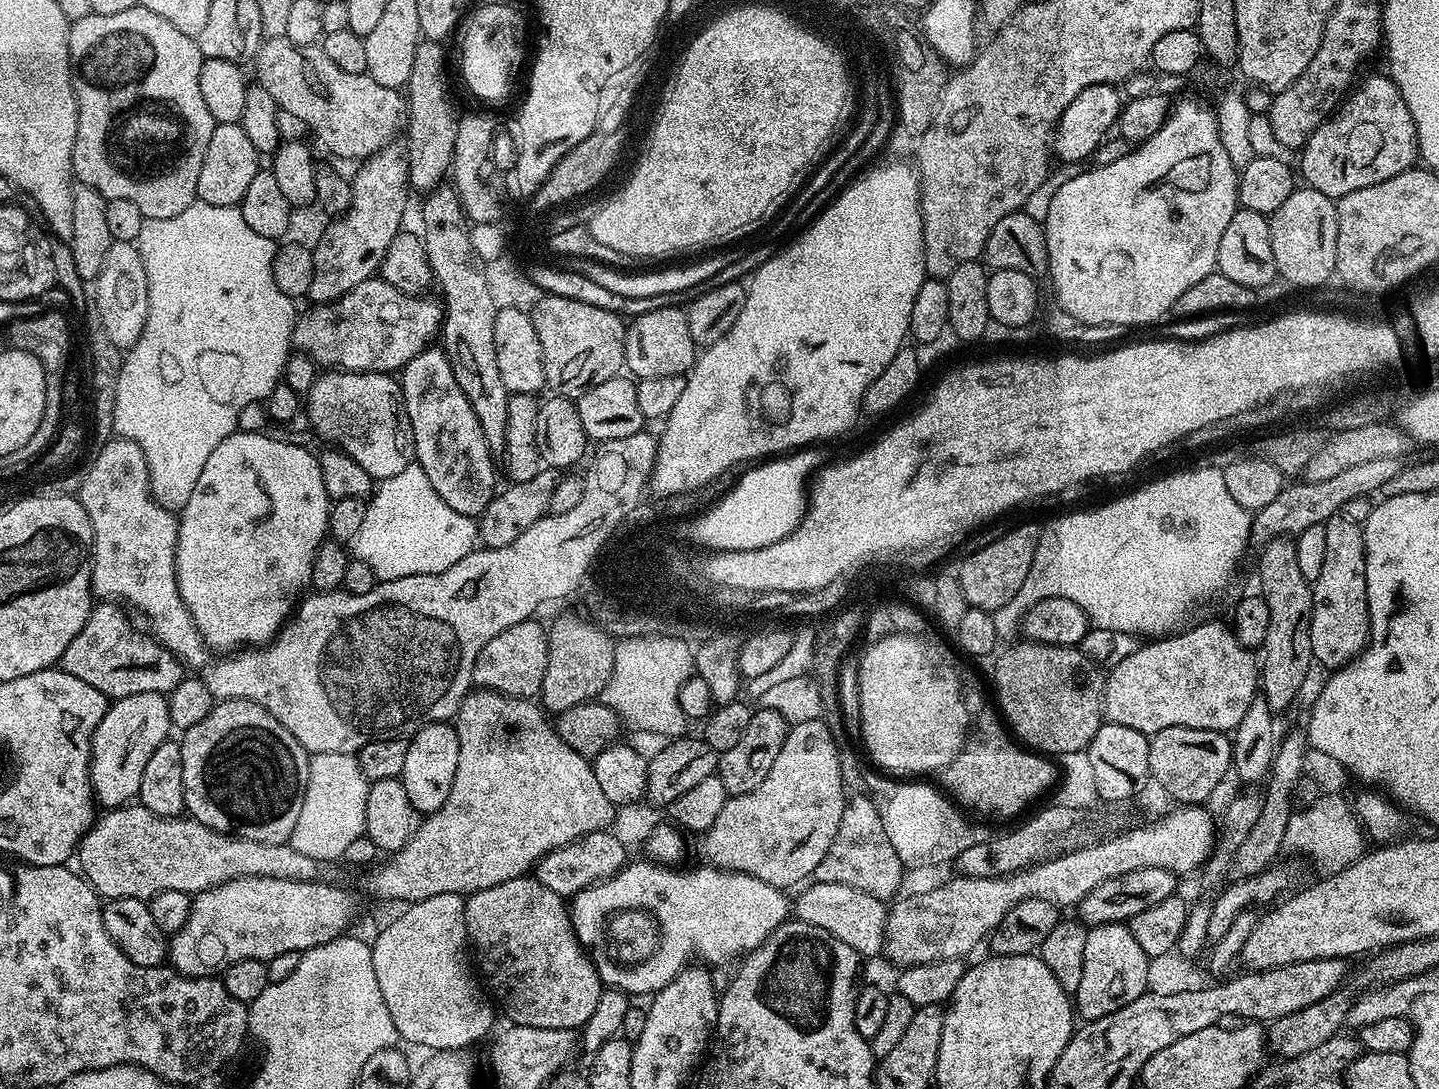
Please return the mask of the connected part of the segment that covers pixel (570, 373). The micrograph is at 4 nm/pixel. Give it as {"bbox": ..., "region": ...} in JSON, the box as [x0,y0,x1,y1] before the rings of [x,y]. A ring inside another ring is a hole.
{"bbox":[530,295,626,402],"region":[[[541,295],[541,300],[533,308],[530,315],[534,322],[534,330],[538,330],[538,342],[542,342],[542,358],[544,359],[544,377],[547,387],[557,396],[567,396],[575,402],[583,392],[597,388],[602,382],[621,375],[625,367],[624,337],[626,324],[615,312],[604,309],[599,303],[587,304],[575,301],[574,298]]]}

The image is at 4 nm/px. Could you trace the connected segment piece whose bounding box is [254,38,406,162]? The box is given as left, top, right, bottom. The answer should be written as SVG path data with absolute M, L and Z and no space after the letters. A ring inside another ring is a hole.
M265 39L261 43L254 61L255 79L274 98L280 110L294 114L308 127L312 136L316 135L324 143L328 152L341 156L344 160L363 162L376 152L385 151L396 135L401 135L406 124L406 100L397 89L378 86L367 72L346 74L330 58L326 58L323 47L311 44L292 44L288 39Z

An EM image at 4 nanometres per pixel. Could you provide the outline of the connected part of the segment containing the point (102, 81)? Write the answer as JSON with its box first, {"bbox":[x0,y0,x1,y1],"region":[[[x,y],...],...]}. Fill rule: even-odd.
{"bbox":[68,7,216,220],"region":[[[134,7],[122,10],[122,14],[95,14],[75,21],[68,33],[70,55],[78,65],[78,75],[75,77],[76,101],[78,102],[78,134],[74,142],[72,155],[72,174],[79,183],[98,190],[104,199],[126,198],[126,202],[134,202],[138,210],[142,210],[145,220],[165,220],[182,214],[197,199],[196,187],[198,174],[202,174],[202,158],[206,158],[206,146],[210,146],[210,134],[214,134],[216,119],[206,110],[206,102],[202,102],[202,90],[198,86],[200,67],[204,65],[205,57],[200,54],[199,43],[193,37],[182,34],[182,30],[170,26],[166,18],[158,18],[150,10]]]}

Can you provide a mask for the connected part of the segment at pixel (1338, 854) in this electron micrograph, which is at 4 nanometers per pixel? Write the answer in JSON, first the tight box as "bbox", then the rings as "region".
{"bbox":[1284,794,1366,878],"region":[[[1324,794],[1311,808],[1299,809],[1298,814],[1290,818],[1284,843],[1289,849],[1292,847],[1306,859],[1312,860],[1313,866],[1321,872],[1319,875],[1327,878],[1341,872],[1362,855],[1366,848],[1366,837],[1360,827],[1360,821],[1352,813],[1349,801]]]}

